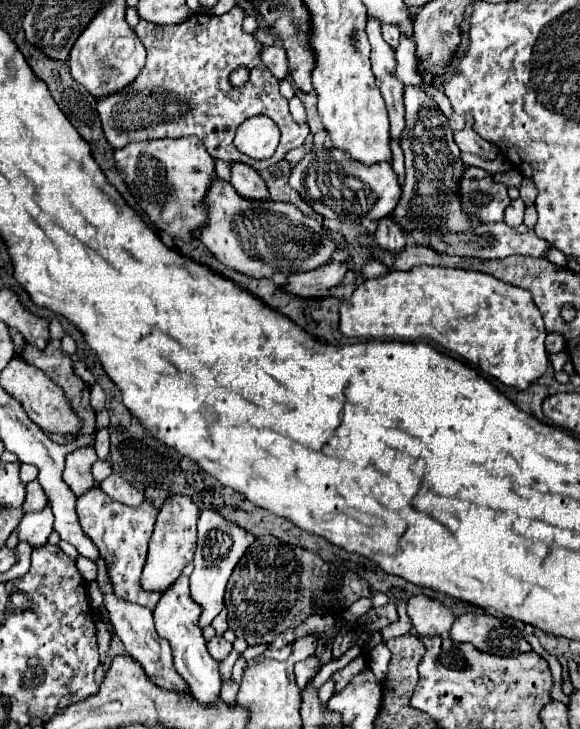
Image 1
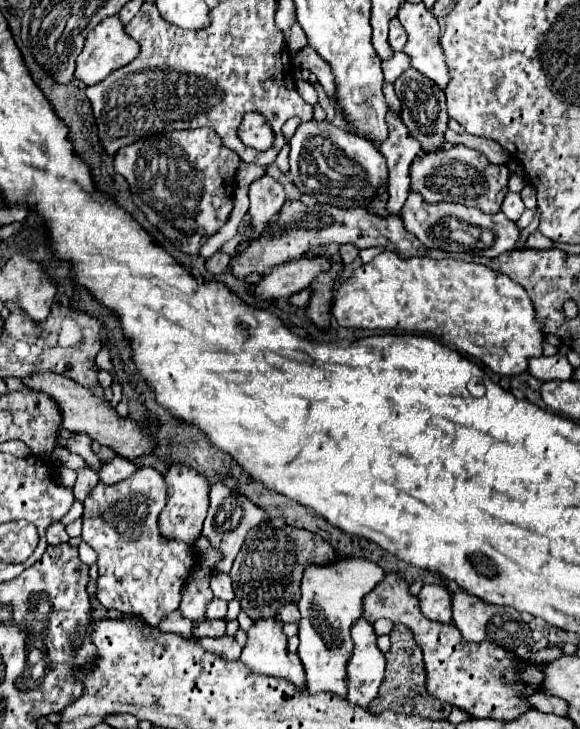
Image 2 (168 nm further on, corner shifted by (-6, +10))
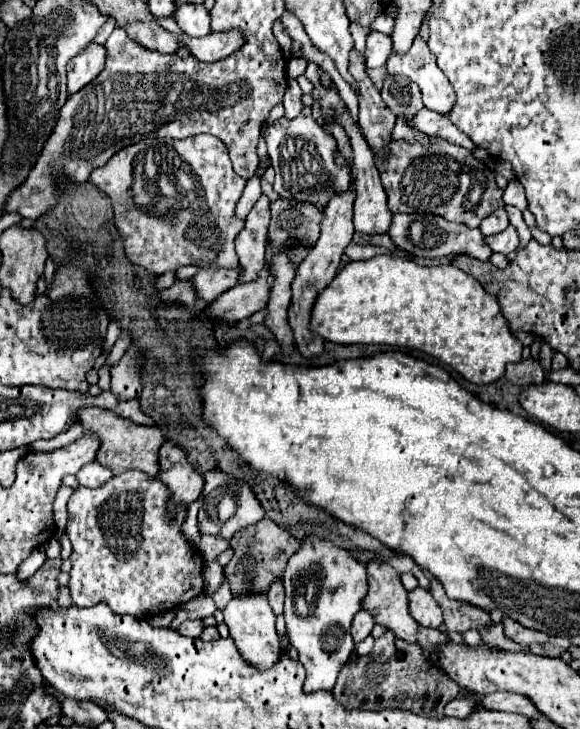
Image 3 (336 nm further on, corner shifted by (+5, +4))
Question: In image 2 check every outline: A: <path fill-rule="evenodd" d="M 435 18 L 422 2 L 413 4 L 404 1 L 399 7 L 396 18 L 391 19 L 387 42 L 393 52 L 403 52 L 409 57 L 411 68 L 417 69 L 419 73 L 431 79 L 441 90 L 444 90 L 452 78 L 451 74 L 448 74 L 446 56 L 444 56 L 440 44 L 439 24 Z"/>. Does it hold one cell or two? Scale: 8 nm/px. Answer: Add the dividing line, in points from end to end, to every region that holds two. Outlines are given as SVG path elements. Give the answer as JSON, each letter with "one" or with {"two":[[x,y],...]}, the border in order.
{"A":{"two":[[396,17],[407,36],[402,48],[403,51]]}}

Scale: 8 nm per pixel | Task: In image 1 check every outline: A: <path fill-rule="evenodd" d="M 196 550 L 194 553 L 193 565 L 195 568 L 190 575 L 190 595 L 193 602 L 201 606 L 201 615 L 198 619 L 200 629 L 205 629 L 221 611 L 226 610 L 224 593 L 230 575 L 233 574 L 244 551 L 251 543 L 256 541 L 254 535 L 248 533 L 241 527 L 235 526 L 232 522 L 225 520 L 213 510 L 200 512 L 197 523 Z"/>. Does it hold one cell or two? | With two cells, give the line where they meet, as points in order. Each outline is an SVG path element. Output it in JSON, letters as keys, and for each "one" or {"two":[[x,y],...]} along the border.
{"A":"one"}

